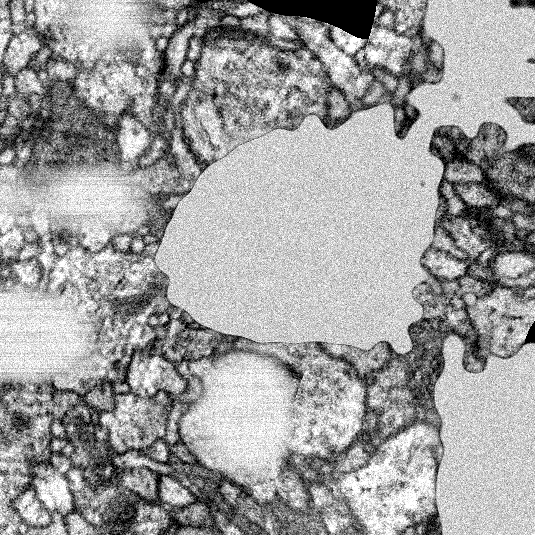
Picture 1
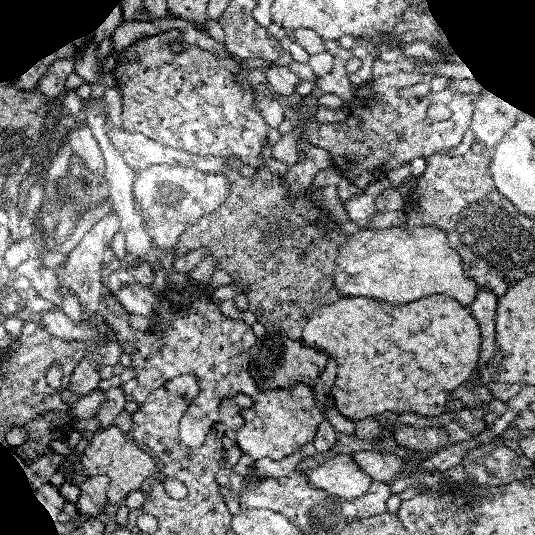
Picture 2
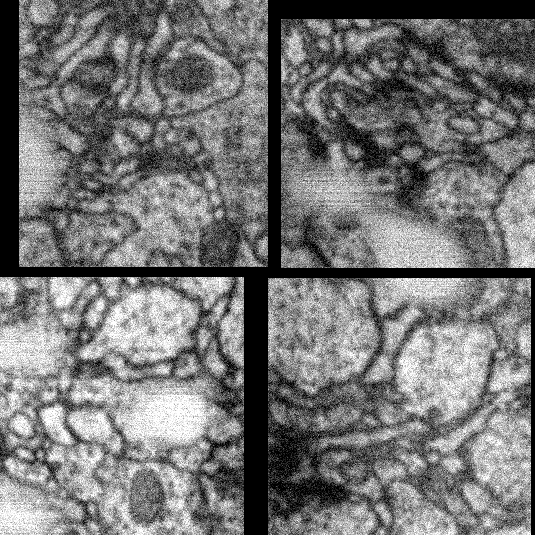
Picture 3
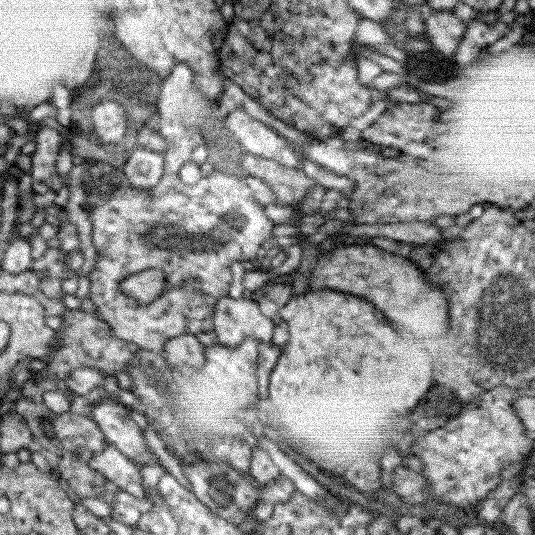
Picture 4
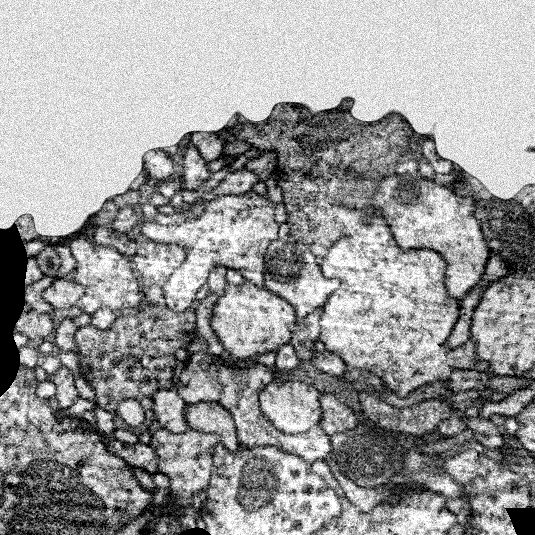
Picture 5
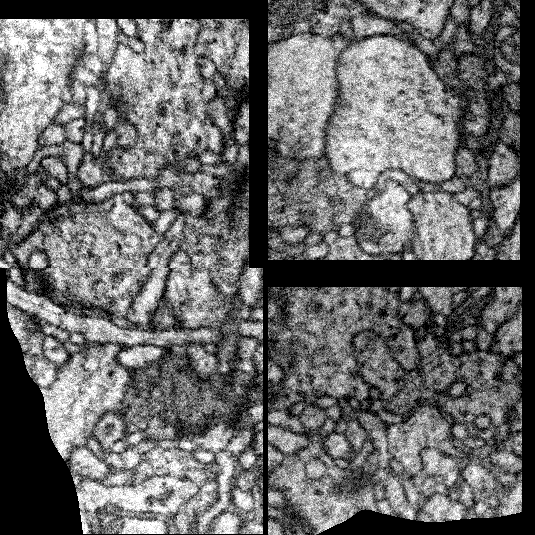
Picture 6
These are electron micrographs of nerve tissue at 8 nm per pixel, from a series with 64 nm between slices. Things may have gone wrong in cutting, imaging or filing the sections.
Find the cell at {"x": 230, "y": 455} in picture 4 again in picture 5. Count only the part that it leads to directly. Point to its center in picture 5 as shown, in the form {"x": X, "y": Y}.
{"x": 292, "y": 406}

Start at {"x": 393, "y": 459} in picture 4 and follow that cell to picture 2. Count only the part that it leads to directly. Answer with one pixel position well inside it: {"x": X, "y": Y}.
{"x": 494, "y": 409}

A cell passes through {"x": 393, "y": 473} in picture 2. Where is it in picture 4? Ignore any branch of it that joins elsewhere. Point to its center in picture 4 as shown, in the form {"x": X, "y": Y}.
{"x": 262, "y": 469}

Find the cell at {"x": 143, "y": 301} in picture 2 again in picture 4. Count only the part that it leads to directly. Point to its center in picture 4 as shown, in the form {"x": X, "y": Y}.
{"x": 144, "y": 168}

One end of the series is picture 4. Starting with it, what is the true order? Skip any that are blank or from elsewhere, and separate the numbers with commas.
4, 1, 6, 2, 3, 5

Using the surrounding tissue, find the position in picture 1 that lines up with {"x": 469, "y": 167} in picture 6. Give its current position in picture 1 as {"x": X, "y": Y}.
{"x": 188, "y": 461}

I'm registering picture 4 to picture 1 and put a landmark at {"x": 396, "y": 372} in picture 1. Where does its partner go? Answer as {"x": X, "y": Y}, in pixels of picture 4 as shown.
{"x": 463, "y": 342}

